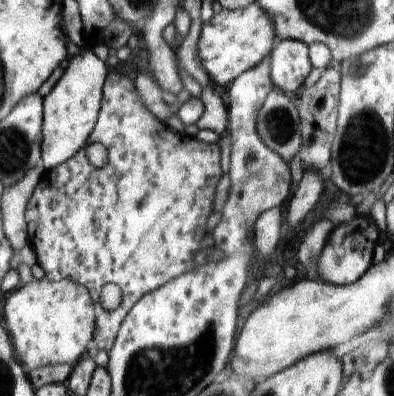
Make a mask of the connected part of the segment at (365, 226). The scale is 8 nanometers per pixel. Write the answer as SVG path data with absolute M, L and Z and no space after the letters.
M356 214L348 223L334 226L329 241L318 257L315 270L319 279L333 285L349 285L356 282L370 268L370 260L372 260L372 252L374 252L376 242L378 242L378 228L376 228L371 216Z

